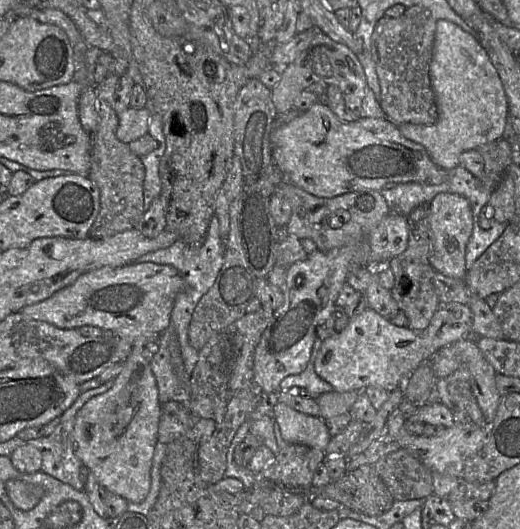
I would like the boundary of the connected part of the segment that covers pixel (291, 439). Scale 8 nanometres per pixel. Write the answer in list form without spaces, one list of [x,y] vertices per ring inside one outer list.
[[[277,402],[273,408],[282,439],[288,444],[300,444],[325,450],[332,436],[325,421],[319,416],[298,412],[285,403]]]

